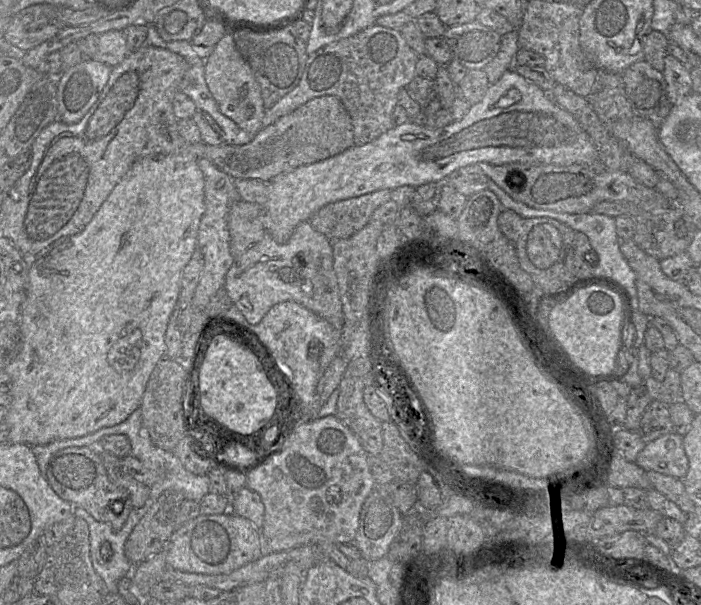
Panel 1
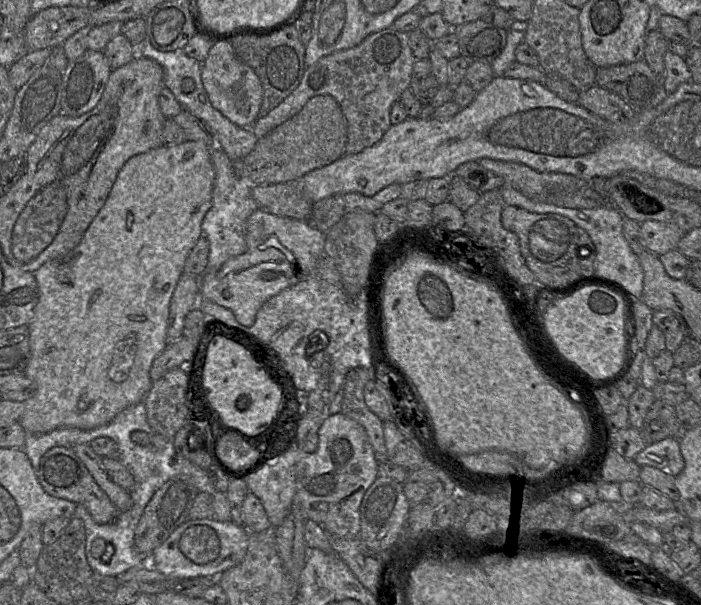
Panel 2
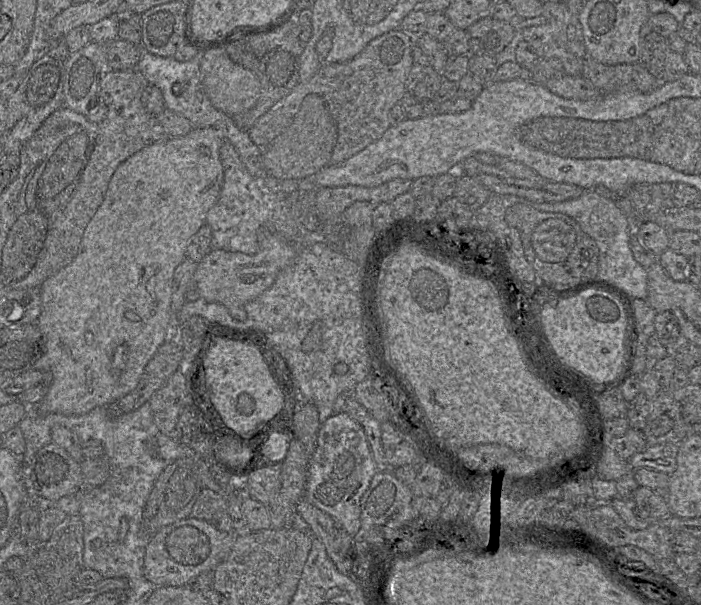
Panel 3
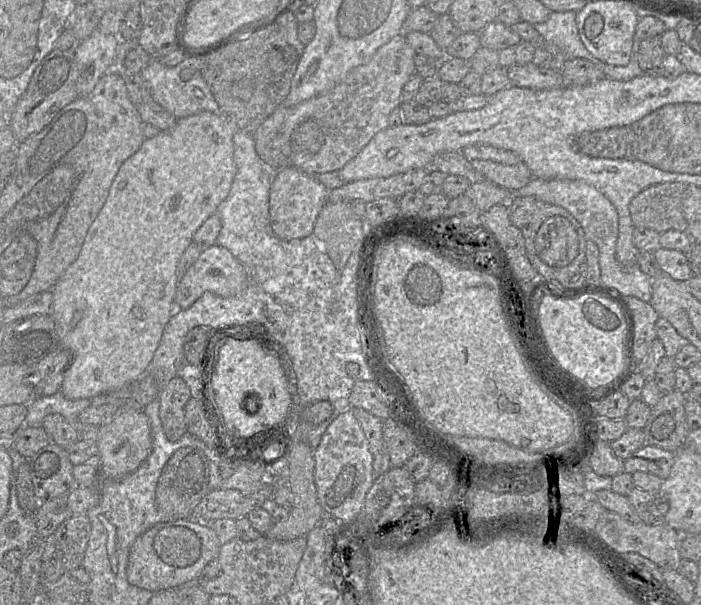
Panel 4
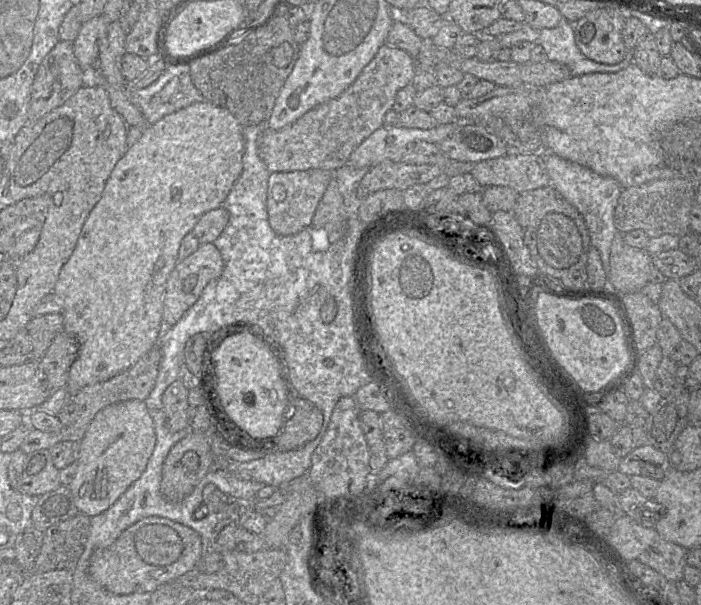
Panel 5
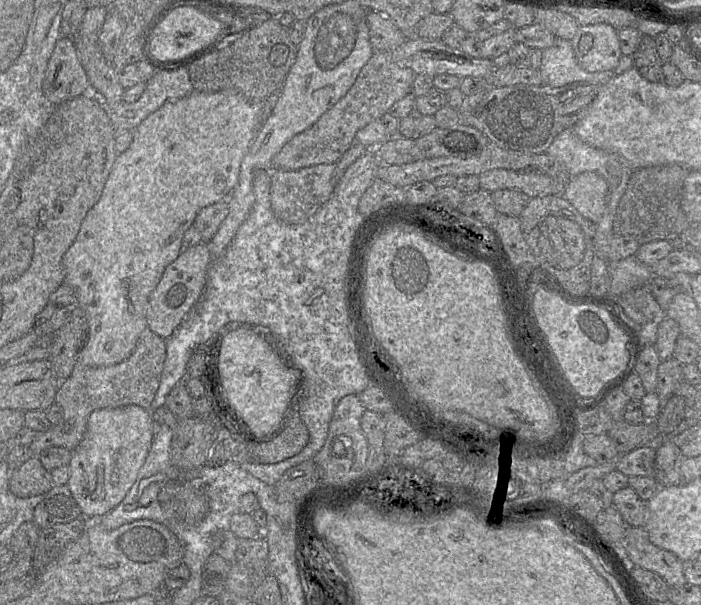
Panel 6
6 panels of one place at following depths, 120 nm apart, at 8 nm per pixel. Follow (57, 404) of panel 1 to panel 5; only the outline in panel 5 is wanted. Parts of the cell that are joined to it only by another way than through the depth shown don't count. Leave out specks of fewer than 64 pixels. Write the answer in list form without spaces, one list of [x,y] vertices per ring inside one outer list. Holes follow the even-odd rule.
[[[209,101],[196,102],[174,113],[164,116],[159,121],[148,126],[141,138],[130,147],[112,170],[101,199],[94,206],[86,219],[78,237],[76,247],[69,260],[62,267],[56,282],[54,293],[61,299],[63,305],[64,331],[77,340],[79,351],[76,360],[70,367],[66,385],[70,394],[76,394],[82,388],[99,382],[107,381],[132,367],[152,347],[158,345],[164,331],[163,296],[170,273],[178,262],[178,250],[181,241],[190,232],[198,220],[210,210],[223,206],[233,185],[243,171],[243,155],[245,141],[244,127],[226,108]]]

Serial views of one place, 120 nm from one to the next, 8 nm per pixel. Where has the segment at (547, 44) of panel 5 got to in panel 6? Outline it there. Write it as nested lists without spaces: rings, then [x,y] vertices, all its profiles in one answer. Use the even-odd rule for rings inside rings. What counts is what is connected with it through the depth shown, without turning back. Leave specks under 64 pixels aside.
[[[556,38],[551,47],[543,49],[539,72],[542,78],[542,85],[548,87],[562,87],[572,83],[587,83],[601,86],[615,76],[614,71],[592,73],[582,69],[576,60],[571,40],[561,38]]]

